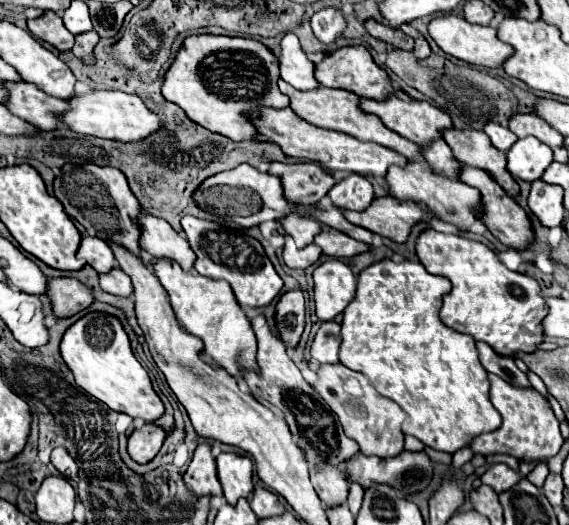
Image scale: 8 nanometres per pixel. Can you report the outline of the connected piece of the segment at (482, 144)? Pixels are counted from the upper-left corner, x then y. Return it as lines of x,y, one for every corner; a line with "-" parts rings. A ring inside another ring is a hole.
444,130
444,140
452,148
454,156
472,168
486,170
512,198
518,196
518,184
506,170
506,154
496,150
484,132
476,130

